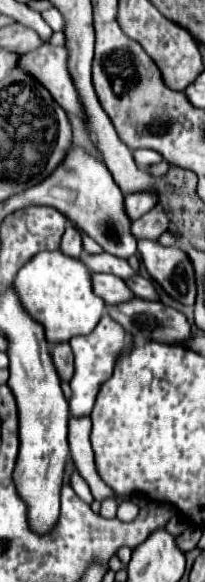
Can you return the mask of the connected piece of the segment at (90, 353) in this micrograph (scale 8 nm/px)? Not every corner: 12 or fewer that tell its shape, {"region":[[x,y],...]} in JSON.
{"region":[[104,315],[92,333],[72,337],[72,417],[92,413],[102,383],[126,345]]}

